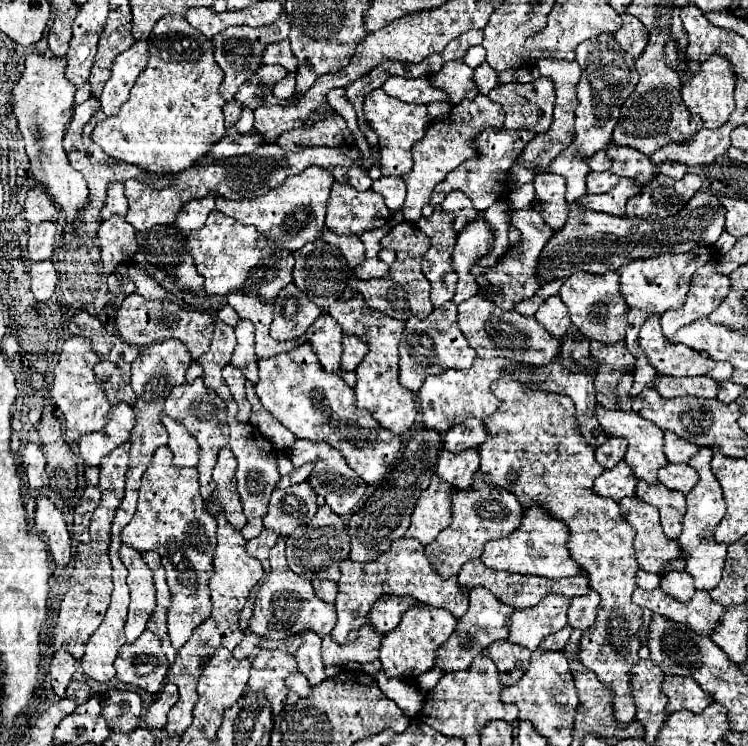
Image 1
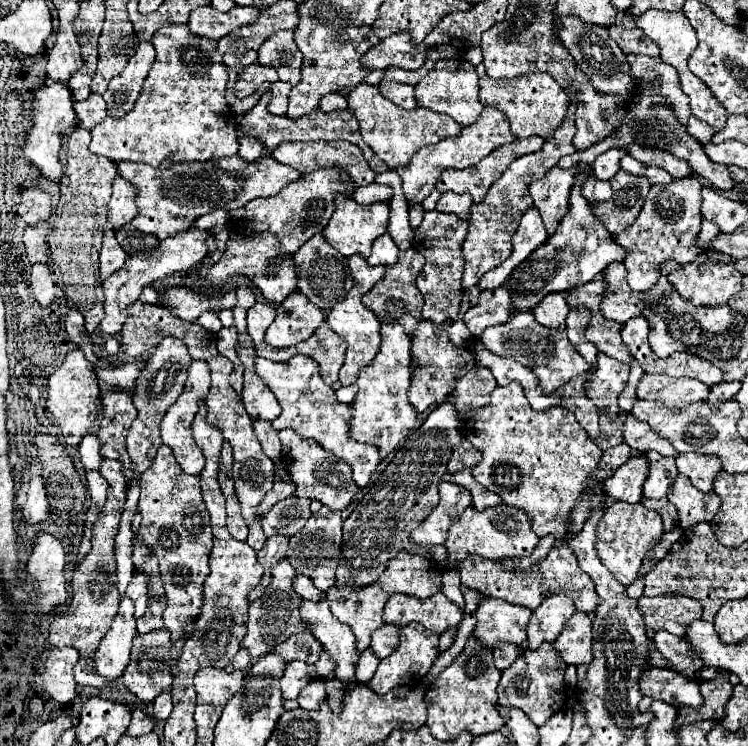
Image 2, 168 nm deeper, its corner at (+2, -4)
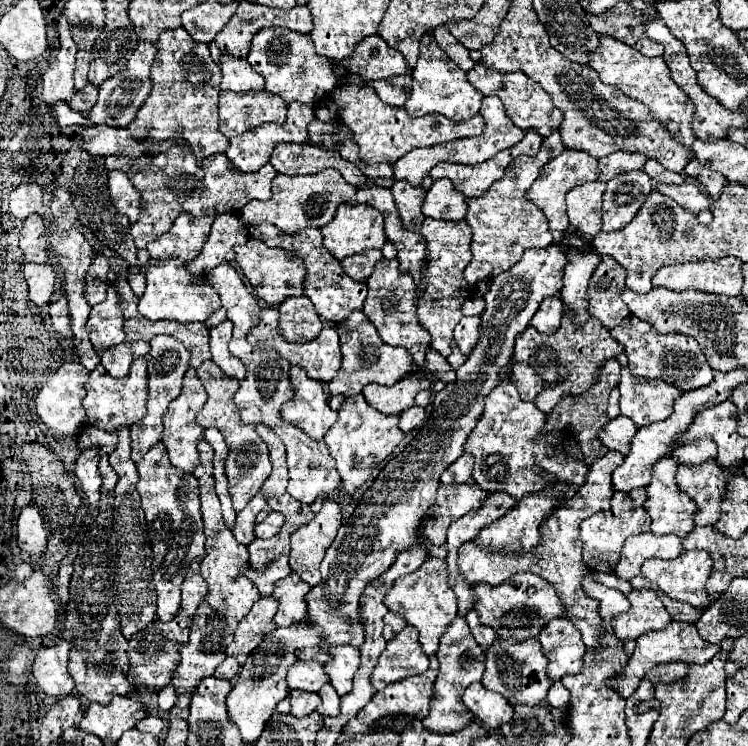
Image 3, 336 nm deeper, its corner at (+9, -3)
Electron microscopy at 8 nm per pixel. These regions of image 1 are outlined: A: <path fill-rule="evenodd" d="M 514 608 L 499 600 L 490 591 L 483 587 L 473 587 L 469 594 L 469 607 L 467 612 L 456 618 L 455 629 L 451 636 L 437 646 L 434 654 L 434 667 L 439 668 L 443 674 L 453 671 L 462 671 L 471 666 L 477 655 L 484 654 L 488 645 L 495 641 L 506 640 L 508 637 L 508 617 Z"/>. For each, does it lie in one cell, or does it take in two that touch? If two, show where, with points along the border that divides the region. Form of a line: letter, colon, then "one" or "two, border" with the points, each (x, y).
A: one

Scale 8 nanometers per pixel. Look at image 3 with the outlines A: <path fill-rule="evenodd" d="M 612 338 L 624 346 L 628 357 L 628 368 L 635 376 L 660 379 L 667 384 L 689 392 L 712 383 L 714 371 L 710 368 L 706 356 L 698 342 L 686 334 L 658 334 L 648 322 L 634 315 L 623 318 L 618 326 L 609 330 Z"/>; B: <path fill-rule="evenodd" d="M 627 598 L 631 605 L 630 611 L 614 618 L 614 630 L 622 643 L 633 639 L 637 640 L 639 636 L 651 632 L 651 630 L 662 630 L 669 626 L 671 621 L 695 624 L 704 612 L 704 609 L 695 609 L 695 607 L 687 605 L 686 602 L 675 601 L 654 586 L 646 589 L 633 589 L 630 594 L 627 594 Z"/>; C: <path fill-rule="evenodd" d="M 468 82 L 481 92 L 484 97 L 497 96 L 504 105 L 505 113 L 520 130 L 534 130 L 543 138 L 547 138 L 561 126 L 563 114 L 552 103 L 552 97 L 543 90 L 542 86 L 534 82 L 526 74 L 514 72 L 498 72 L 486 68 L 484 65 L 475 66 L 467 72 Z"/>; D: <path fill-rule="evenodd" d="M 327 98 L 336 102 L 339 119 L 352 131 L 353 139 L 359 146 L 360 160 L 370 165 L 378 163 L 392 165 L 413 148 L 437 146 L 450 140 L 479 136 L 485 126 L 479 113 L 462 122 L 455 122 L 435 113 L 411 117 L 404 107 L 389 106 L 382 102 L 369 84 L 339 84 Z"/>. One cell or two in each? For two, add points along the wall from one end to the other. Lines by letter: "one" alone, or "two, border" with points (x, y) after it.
A: one
B: two, border (654, 588), (653, 591), (658, 600), (673, 620)
C: one
D: one

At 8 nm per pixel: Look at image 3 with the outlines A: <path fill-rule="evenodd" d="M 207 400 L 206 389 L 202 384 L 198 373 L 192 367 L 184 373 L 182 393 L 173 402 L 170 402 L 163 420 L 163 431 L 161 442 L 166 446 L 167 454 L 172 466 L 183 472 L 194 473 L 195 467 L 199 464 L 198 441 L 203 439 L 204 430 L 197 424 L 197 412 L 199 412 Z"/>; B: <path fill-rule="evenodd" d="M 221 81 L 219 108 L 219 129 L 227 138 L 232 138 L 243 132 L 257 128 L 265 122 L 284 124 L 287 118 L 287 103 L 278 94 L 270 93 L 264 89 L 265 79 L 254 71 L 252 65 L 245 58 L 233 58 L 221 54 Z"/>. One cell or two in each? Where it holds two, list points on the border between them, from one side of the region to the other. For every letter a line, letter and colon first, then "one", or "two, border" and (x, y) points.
A: one
B: two, border (263, 89), (251, 90), (249, 92), (221, 91)

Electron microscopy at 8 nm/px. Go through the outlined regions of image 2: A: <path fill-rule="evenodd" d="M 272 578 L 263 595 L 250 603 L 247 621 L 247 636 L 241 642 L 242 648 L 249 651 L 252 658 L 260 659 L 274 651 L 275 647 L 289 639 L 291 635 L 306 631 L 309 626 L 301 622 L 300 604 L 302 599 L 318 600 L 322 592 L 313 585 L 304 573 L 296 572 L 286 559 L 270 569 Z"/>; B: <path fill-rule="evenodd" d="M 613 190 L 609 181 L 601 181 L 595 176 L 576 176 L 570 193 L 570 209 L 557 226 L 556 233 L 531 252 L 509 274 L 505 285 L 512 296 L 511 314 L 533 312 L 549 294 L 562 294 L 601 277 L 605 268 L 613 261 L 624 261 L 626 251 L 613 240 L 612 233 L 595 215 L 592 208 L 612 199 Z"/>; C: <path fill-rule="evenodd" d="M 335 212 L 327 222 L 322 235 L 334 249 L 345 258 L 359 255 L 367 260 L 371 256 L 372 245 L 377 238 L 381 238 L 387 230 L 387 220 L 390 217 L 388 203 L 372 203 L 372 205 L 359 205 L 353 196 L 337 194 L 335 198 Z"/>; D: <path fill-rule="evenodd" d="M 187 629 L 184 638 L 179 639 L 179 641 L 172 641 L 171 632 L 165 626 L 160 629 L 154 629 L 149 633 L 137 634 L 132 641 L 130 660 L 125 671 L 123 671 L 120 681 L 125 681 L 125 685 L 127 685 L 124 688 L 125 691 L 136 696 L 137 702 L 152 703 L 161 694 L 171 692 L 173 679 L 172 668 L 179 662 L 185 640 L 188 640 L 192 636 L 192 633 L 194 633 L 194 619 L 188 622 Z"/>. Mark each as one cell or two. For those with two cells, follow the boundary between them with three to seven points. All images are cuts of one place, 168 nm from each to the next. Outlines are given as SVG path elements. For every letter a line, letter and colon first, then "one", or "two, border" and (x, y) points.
A: two, border (296, 572), (292, 580), (292, 588), (302, 598)
B: two, border (589, 176), (580, 186), (580, 194), (592, 207)
C: one
D: one

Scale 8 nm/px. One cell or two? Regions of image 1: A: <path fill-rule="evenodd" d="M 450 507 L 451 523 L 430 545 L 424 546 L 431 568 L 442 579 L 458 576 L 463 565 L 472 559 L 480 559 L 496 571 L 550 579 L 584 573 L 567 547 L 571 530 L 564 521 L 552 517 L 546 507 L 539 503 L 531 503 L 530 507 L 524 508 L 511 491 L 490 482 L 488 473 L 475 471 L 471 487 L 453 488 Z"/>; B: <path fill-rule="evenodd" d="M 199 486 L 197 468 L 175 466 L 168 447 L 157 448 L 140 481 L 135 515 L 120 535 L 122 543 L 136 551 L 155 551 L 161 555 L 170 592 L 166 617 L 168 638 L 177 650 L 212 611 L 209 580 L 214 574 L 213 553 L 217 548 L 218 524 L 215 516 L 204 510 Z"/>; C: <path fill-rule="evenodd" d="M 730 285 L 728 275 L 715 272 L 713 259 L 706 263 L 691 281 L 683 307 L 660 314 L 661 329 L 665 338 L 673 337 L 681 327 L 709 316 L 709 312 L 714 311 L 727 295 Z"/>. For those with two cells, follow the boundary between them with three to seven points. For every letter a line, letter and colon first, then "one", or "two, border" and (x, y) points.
A: two, border (523, 507), (519, 523), (506, 535), (489, 540), (483, 546), (480, 558)
B: one
C: one

